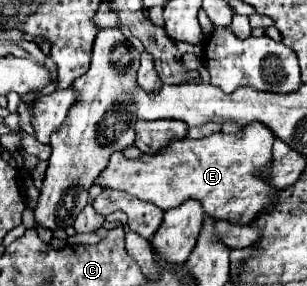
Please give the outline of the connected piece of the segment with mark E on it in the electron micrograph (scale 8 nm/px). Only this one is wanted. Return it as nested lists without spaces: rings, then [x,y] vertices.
[[[251,123],[243,133],[215,133],[205,139],[183,139],[159,153],[143,153],[137,159],[127,159],[123,151],[117,151],[109,157],[107,173],[101,173],[95,179],[95,185],[125,191],[141,201],[155,203],[163,211],[179,207],[189,199],[197,199],[211,219],[249,225],[259,211],[271,205],[273,195],[277,193],[265,179],[253,175],[255,171],[269,171],[273,141],[275,137],[267,127]]]

